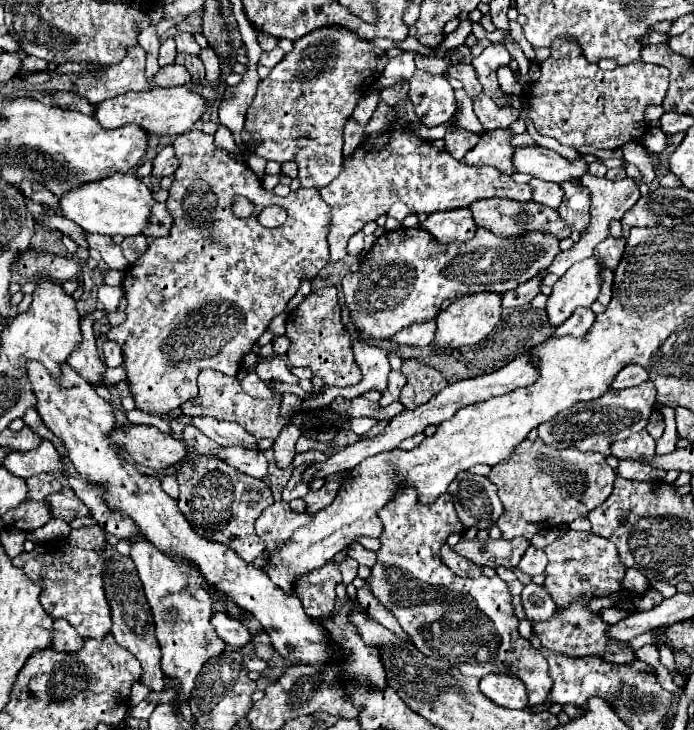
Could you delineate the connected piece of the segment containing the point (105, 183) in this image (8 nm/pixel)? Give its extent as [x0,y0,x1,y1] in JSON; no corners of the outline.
[60,174,154,236]

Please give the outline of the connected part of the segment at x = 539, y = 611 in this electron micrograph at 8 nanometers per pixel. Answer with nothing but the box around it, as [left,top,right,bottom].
[522,582,556,622]

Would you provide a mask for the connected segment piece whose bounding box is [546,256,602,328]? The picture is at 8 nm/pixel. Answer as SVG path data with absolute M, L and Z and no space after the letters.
M598 256L574 264L554 286L546 302L546 314L552 328L564 324L576 308L590 308L600 292Z

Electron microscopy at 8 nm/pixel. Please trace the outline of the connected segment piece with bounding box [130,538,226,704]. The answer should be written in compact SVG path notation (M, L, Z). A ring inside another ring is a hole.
M132 540L130 556L136 564L138 578L144 586L144 594L154 616L156 638L162 648L160 668L166 678L178 682L178 704L184 704L190 700L196 676L200 674L204 662L218 656L226 648L226 642L216 636L212 624L208 622L212 614L212 596L208 584L200 580L200 572L196 572L196 568L184 562L168 560L168 556L148 544L148 540Z

